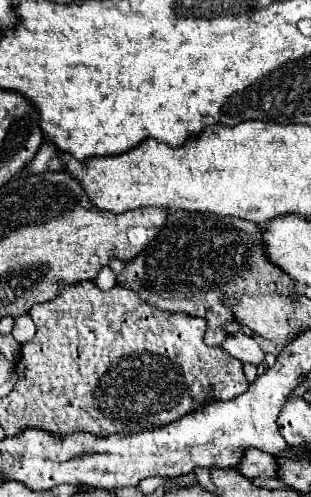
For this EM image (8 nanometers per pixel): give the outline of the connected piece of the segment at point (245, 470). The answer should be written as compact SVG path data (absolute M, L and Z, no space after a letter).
M246 450L246 454L242 454L242 462L238 462L236 470L250 478L274 478L276 476L276 462L272 454L266 454L262 450Z

